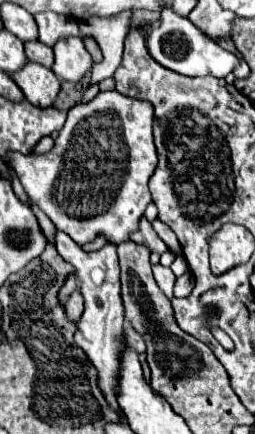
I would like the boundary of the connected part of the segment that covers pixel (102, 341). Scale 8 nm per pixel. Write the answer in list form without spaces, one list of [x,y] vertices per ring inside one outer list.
[[[56,229],[54,247],[68,263],[72,263],[76,267],[78,279],[80,279],[80,291],[82,291],[84,303],[86,303],[84,313],[78,321],[76,343],[84,349],[88,359],[98,369],[100,385],[102,385],[102,391],[104,391],[110,407],[118,409],[116,385],[118,385],[118,359],[120,359],[120,351],[124,347],[124,337],[122,337],[124,307],[122,307],[122,299],[120,299],[120,267],[118,267],[116,245],[104,245],[100,251],[86,253],[66,233]]]

